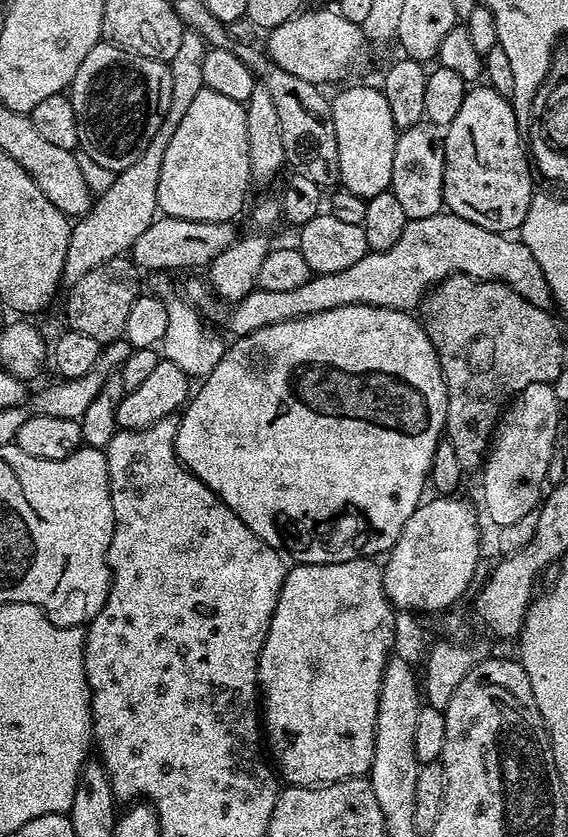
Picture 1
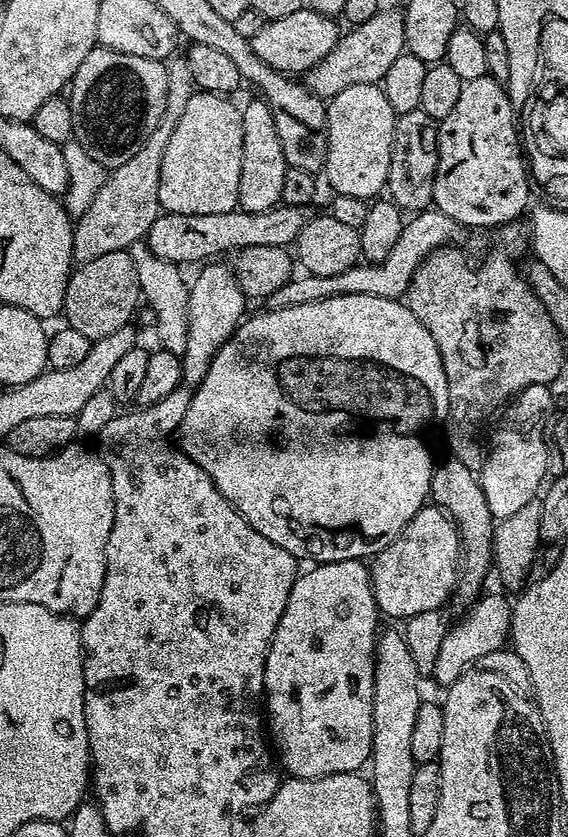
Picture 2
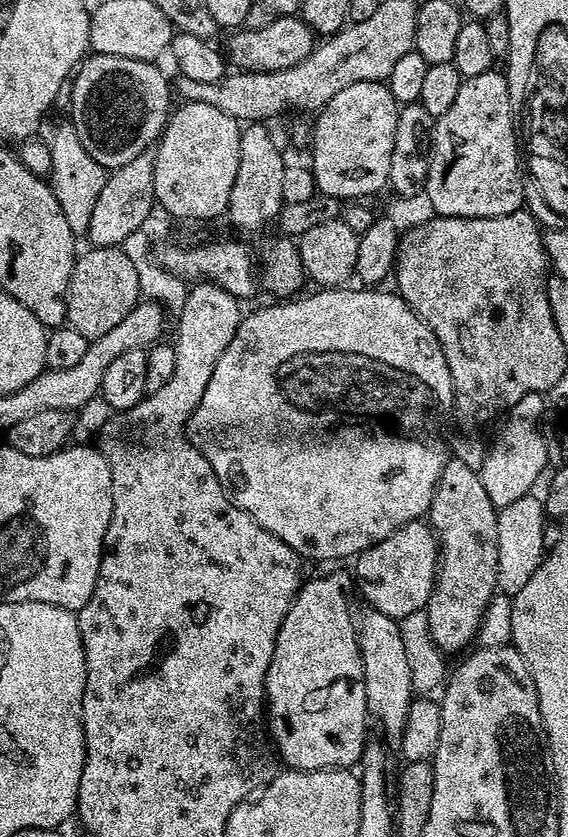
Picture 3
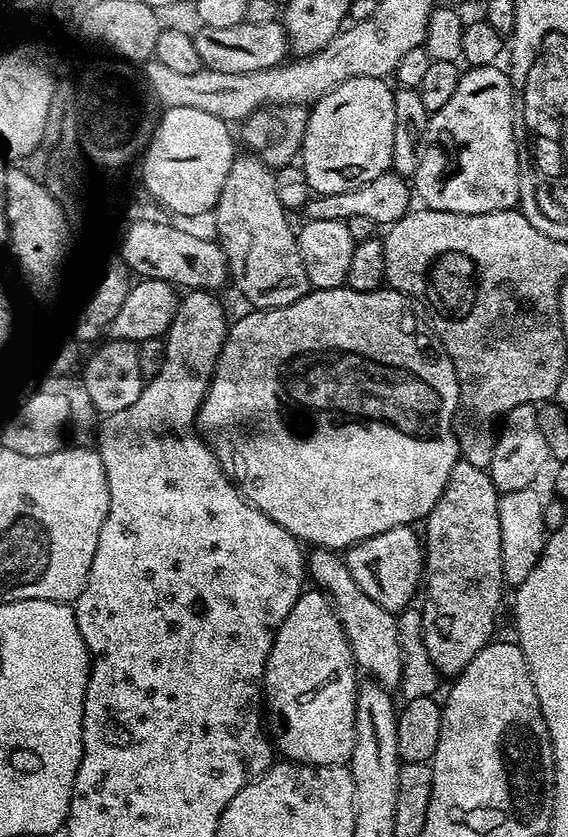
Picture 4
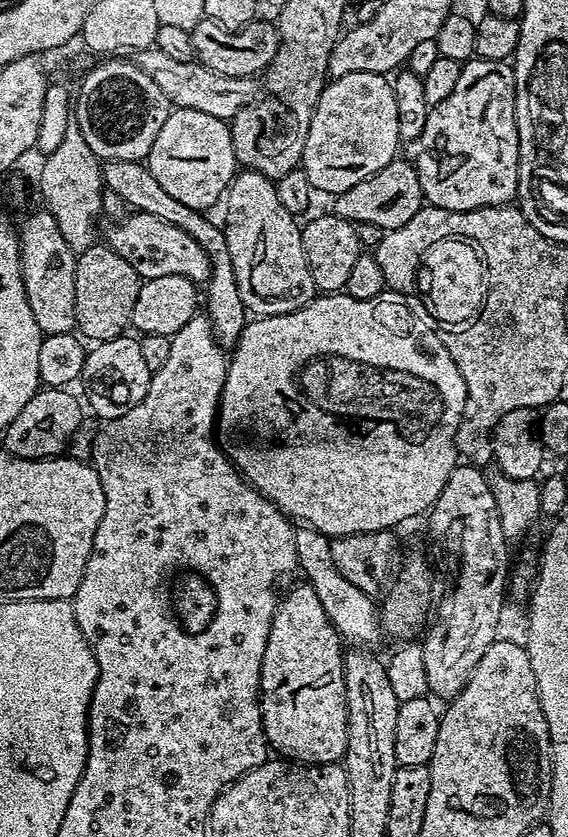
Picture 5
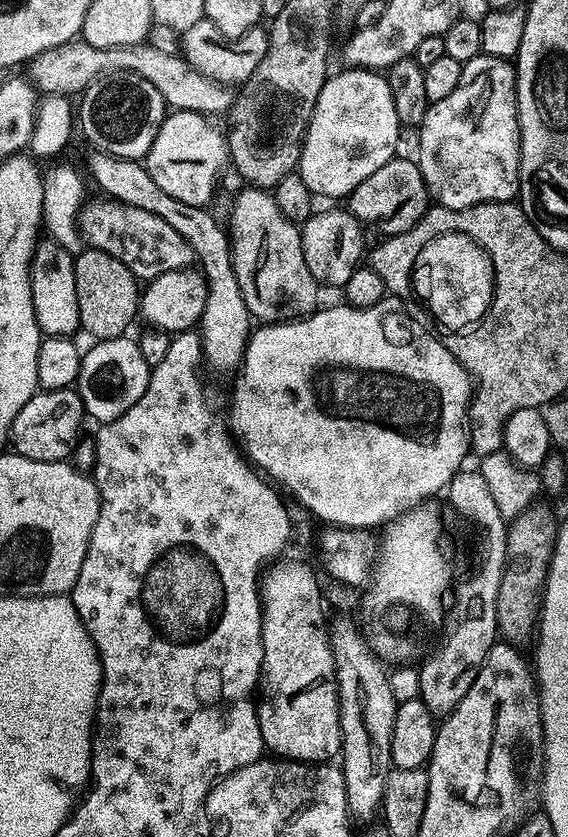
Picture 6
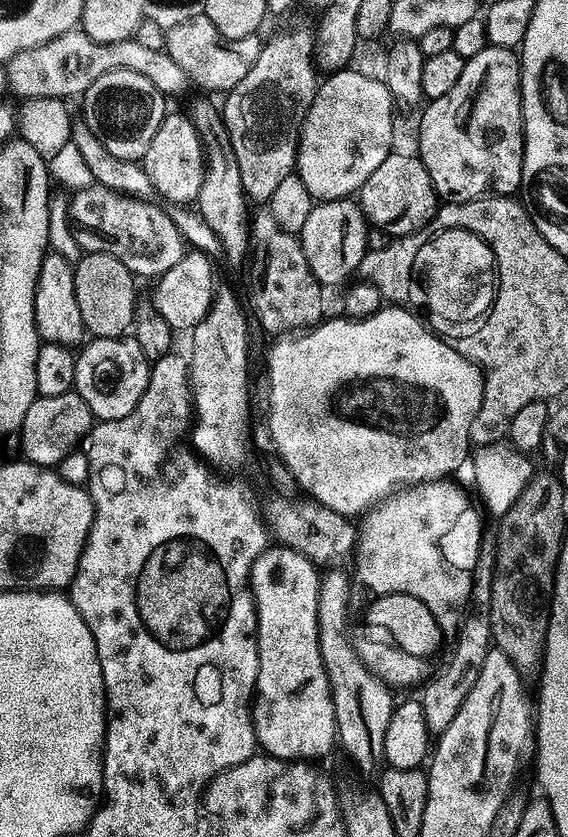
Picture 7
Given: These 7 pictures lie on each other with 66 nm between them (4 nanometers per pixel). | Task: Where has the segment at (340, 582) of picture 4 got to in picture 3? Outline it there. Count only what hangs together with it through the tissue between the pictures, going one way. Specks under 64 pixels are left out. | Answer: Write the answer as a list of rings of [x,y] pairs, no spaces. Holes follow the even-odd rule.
[[[375,610],[359,613],[356,637],[360,643],[362,654],[362,674],[366,682],[366,702],[368,711],[373,717],[380,719],[384,727],[383,739],[387,747],[399,749],[402,730],[406,730],[406,714],[410,714],[410,706],[414,699],[411,686],[410,658],[406,656],[405,644],[399,634],[397,621],[391,616]]]

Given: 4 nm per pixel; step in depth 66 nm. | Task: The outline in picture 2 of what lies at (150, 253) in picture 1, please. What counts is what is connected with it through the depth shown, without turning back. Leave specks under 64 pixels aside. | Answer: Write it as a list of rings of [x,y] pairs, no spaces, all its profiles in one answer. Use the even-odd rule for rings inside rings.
[[[281,203],[269,212],[246,212],[233,210],[226,214],[174,214],[164,212],[150,226],[146,235],[148,249],[158,258],[166,258],[166,262],[187,266],[199,265],[213,258],[224,258],[224,255],[235,254],[242,248],[250,246],[274,246],[288,248],[295,245],[298,234],[302,234],[302,226],[312,220],[314,208],[306,206],[290,206]]]

